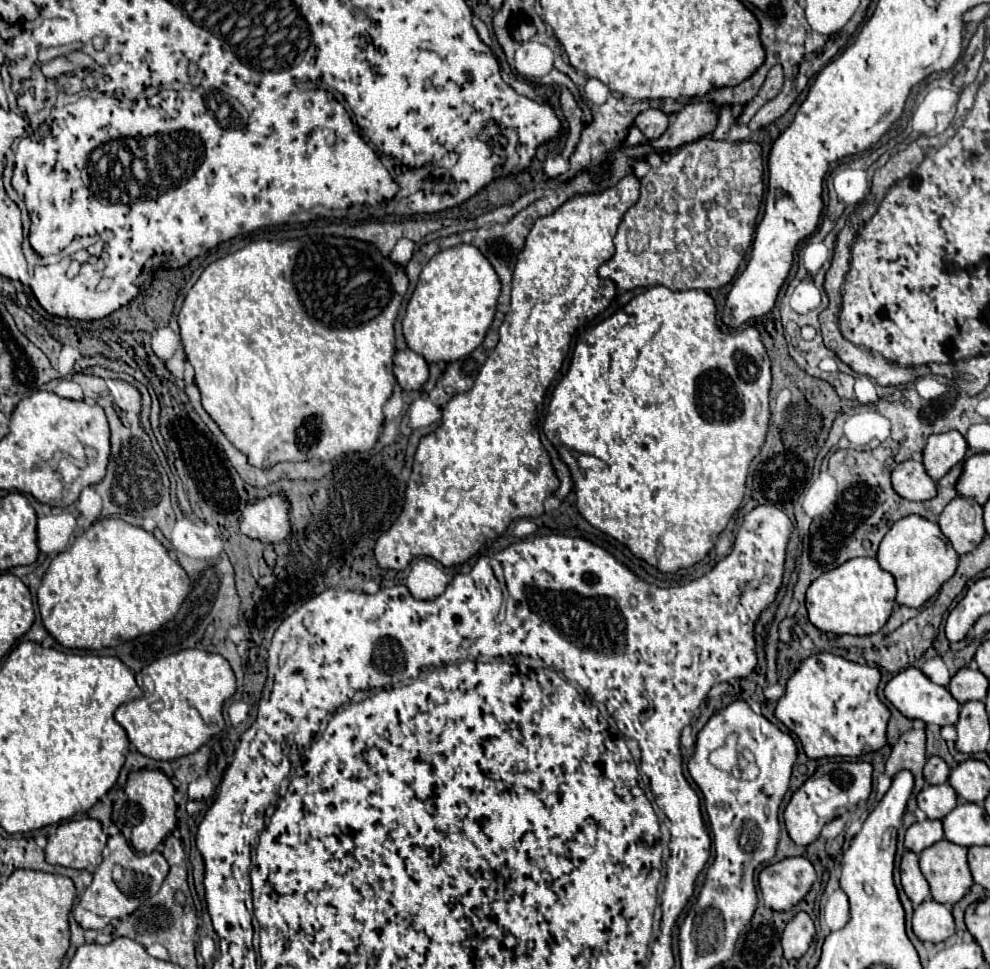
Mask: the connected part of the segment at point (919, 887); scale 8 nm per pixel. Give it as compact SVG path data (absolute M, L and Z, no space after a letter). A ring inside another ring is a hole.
M907 850L901 860L901 884L903 884L905 894L911 898L913 906L931 898L927 880L923 878L923 872L919 870L919 856L911 850Z

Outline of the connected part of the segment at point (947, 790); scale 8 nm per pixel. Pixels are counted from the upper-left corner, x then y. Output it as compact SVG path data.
M949 782L939 786L925 784L925 788L917 794L917 804L927 814L927 818L941 820L957 806L957 794L951 790Z

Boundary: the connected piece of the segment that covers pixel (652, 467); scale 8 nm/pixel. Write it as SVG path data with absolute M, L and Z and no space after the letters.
M653 286L637 294L627 306L623 306L605 322L587 328L577 336L569 372L563 376L563 380L553 392L543 432L559 452L561 460L569 466L573 488L577 494L579 514L603 534L609 534L617 542L625 544L633 556L645 560L649 566L655 566L659 572L669 574L703 560L713 548L717 536L725 530L729 518L741 506L749 464L759 454L759 448L765 442L765 434L769 428L769 388L771 362L757 328L751 326L743 332L723 334L715 326L715 302L709 294L705 294L705 290L673 292L665 286Z

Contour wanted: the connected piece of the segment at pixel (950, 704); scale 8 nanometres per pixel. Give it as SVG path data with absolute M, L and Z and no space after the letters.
M909 666L901 672L897 672L885 686L885 696L891 704L895 704L899 708L899 712L907 718L919 718L925 724L937 724L937 726L945 726L945 724L955 724L959 718L959 702L955 702L955 698L951 696L951 692L945 686L935 684L933 680L929 680L919 668Z

